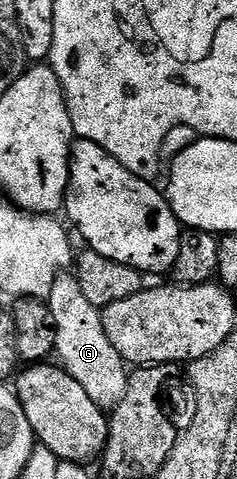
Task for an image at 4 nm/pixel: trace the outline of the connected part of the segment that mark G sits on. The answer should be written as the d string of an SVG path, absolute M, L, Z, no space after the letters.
M73 274L57 276L47 303L57 327L55 356L60 366L87 390L88 397L95 405L104 410L119 406L119 402L123 402L123 394L127 394L130 369L119 350L111 346L107 330L103 330L101 309L91 306L90 300L83 295L83 290L79 290L79 282Z

